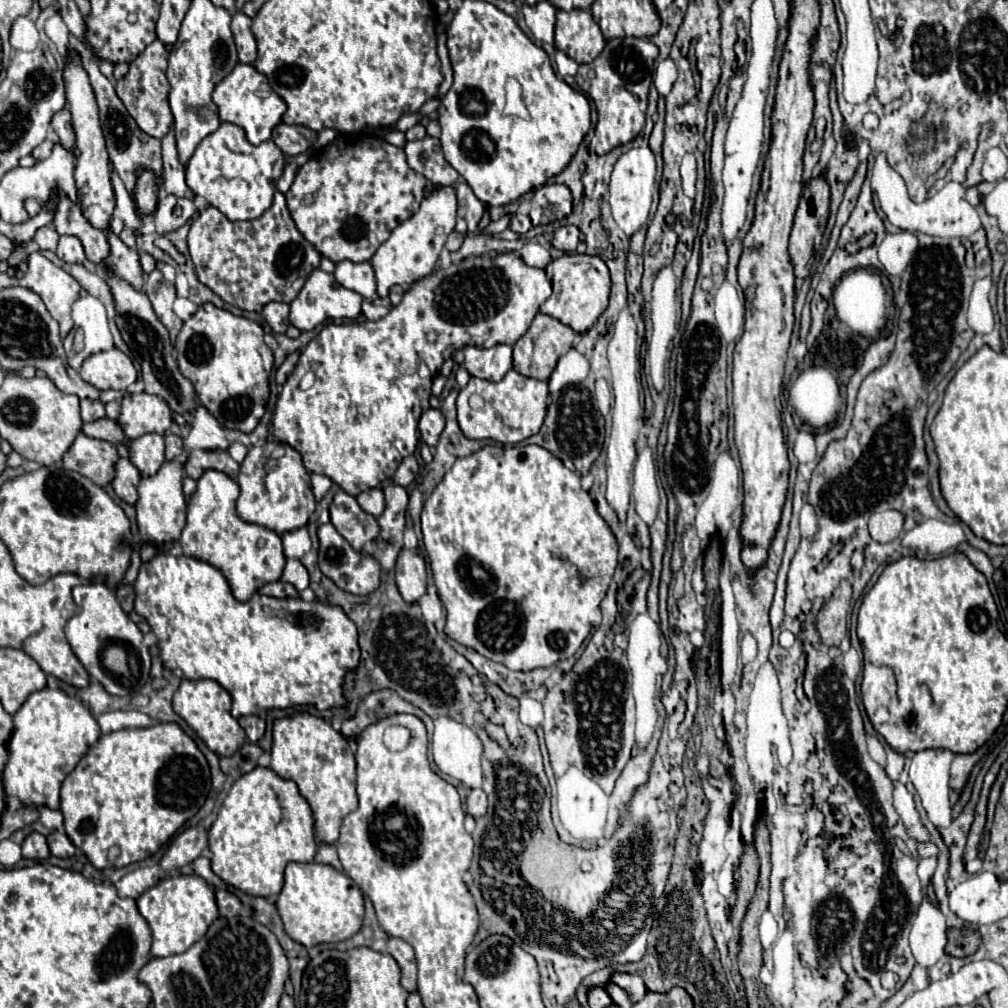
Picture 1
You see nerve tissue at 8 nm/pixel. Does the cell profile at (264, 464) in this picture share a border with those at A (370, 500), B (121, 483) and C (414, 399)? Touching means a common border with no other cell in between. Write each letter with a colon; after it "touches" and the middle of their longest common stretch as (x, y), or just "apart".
A: apart
B: apart
C: touches (296, 451)

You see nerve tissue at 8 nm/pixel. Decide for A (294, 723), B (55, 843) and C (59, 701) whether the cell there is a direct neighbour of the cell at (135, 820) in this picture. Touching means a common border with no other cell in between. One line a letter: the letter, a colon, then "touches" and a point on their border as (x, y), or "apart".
A: apart
B: touches (71, 841)
C: touches (73, 769)

